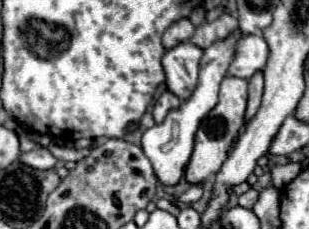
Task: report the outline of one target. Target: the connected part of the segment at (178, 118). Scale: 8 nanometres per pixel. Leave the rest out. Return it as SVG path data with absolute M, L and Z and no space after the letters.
M232 32L222 40L216 40L210 48L204 50L202 62L200 62L200 78L198 78L198 88L192 94L192 98L184 100L180 110L172 110L172 114L168 114L168 118L162 124L156 124L154 128L146 130L142 136L142 150L144 154L150 158L156 178L162 184L176 184L182 176L184 176L184 168L190 160L192 154L192 146L194 146L194 134L198 130L200 120L216 106L218 102L218 90L222 80L228 74L228 68L234 60L234 52L236 52L236 42L240 40L240 32Z

